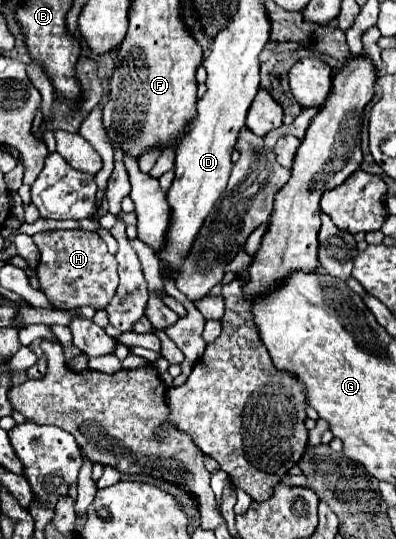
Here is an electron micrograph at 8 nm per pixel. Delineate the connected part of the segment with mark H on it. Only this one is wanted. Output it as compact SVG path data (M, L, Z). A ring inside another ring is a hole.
M44 231L36 233L34 243L40 249L40 263L36 275L42 285L42 293L56 309L78 309L92 305L94 309L104 309L114 297L118 287L116 259L108 253L106 243L98 233L92 231Z

